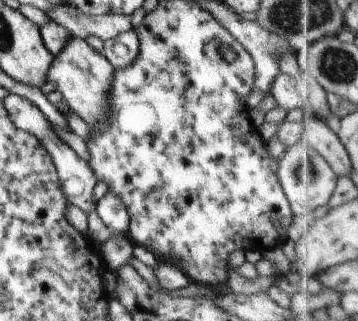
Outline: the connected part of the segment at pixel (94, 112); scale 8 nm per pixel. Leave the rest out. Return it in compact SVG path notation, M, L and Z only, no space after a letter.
M70 38L64 51L54 56L54 61L46 73L46 82L52 81L62 93L67 106L77 113L92 129L110 113L110 87L114 79L113 65L101 52L92 49L85 39Z

